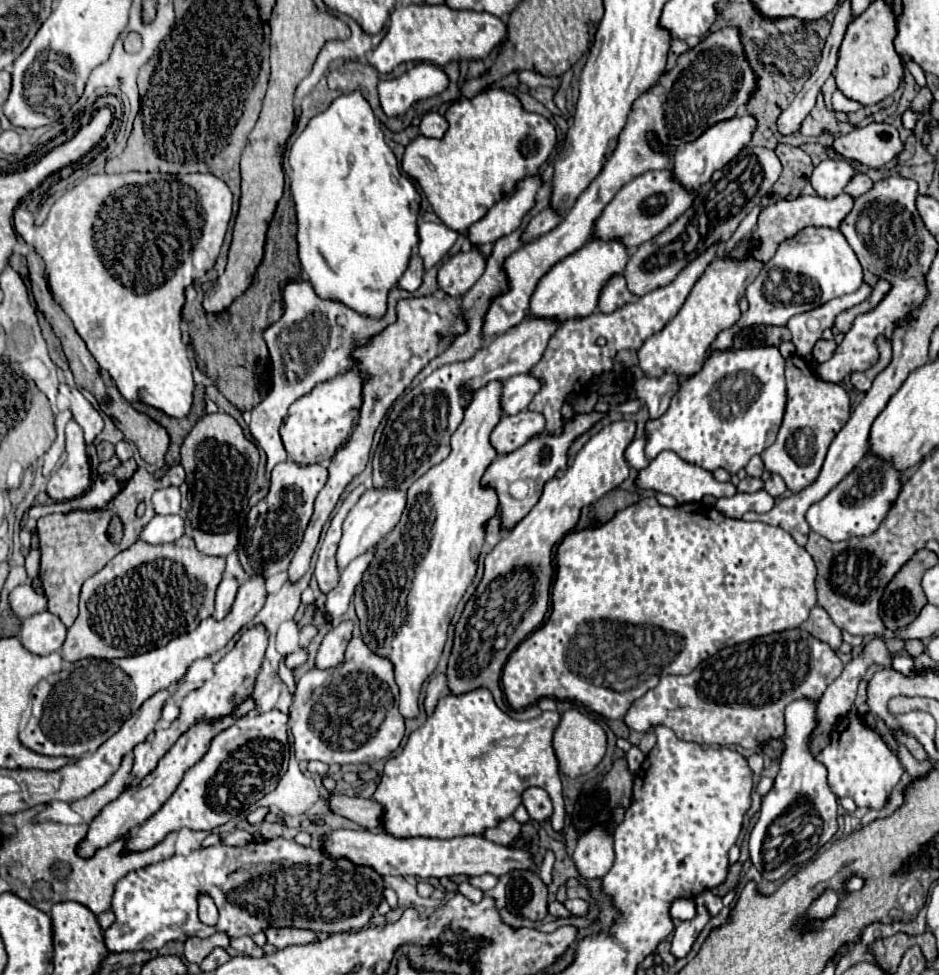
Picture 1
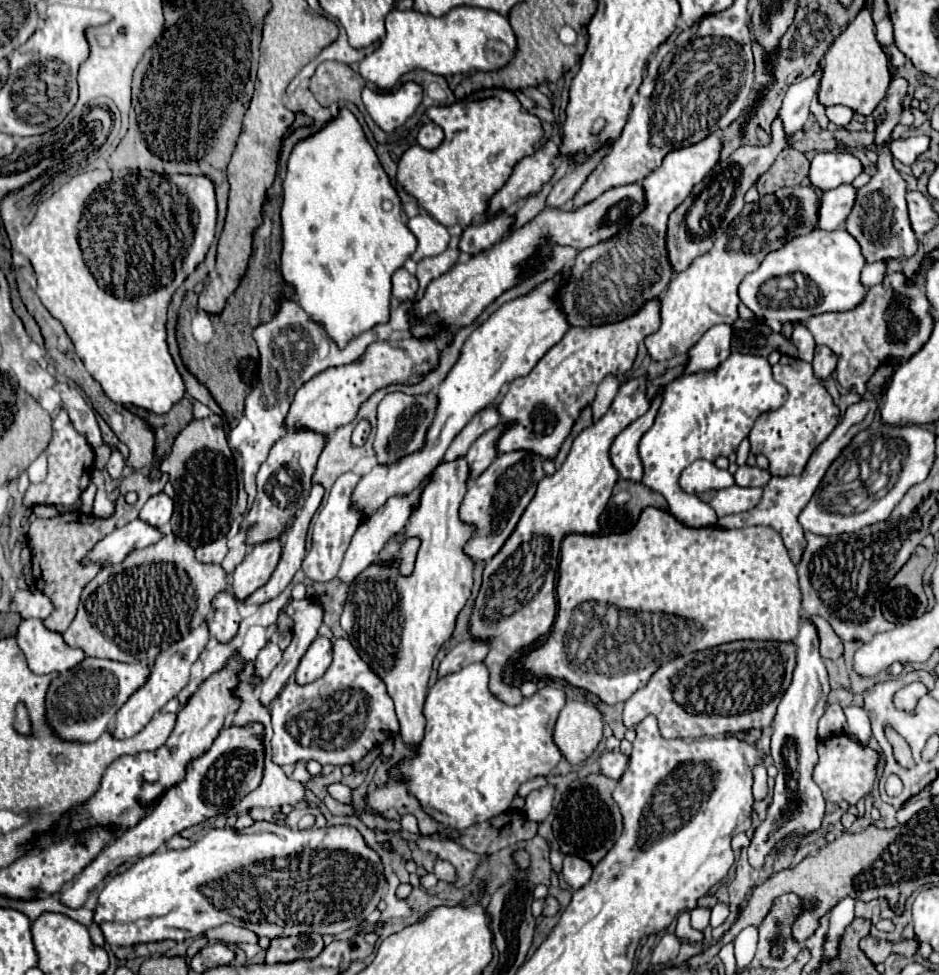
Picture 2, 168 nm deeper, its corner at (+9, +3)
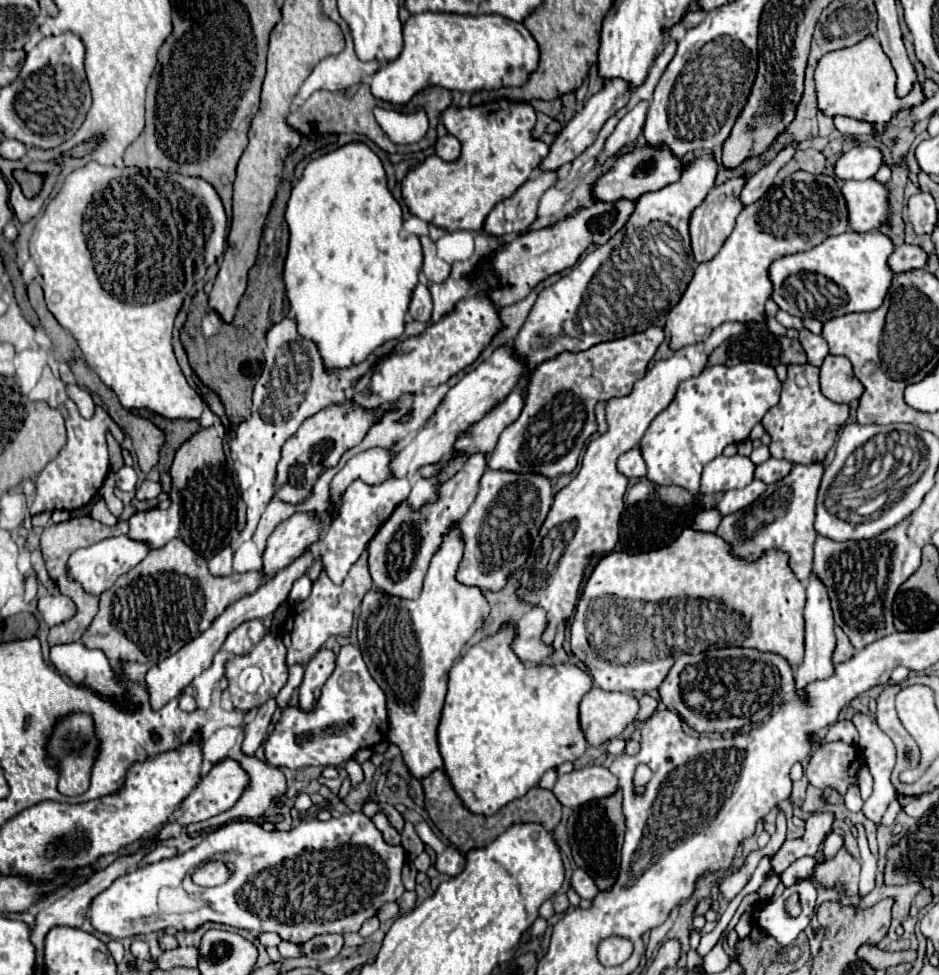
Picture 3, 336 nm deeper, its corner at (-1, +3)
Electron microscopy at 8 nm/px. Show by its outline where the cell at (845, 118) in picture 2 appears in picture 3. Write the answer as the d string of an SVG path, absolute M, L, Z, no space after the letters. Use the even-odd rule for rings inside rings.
M835 117L835 127L849 137L857 137L857 135L867 135L867 133L875 133L875 129L859 119L851 119L851 117Z

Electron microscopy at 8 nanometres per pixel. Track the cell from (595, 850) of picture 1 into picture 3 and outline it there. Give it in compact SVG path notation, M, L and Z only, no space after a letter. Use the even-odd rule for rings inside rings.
M577 867L575 871L573 871L573 877L571 877L571 885L573 885L573 889L579 893L579 897L583 897L583 899L593 899L595 895L597 895L597 885L595 885L595 881L581 869L581 867Z

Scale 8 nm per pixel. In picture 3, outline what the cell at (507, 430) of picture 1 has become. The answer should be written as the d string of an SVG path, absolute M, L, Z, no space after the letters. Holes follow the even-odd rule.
M475 453L467 459L465 467L459 471L459 475L455 475L455 479L439 487L437 503L431 503L419 511L411 511L407 503L401 503L393 511L391 519L387 519L383 527L379 527L379 531L369 543L369 571L375 587L403 599L419 597L431 555L437 551L441 537L447 533L447 529L455 521L459 521L467 513L467 507L471 507L471 503L475 501L485 471L487 471L487 455Z

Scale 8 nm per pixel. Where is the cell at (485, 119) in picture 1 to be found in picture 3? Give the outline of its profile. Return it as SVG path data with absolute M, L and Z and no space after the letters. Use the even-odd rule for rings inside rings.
M497 99L479 107L447 107L445 111L439 113L439 121L445 125L445 129L449 129L451 135L455 135L461 141L461 155L457 161L443 161L441 157L431 155L419 167L411 169L401 181L403 199L413 215L445 231L457 229L479 231L489 211L499 201L511 197L529 179L529 175L537 169L539 161L547 157L549 147L541 139L533 137L535 109L531 107L531 103Z

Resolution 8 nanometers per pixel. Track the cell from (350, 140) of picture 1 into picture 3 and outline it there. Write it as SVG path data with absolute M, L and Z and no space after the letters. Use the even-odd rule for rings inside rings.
M347 143L309 161L303 177L291 191L285 219L291 231L285 259L285 287L291 315L297 321L299 333L317 343L325 365L329 369L357 365L375 347L401 337L423 253L419 237L401 237L401 205L387 189L387 175L377 153L365 143Z

